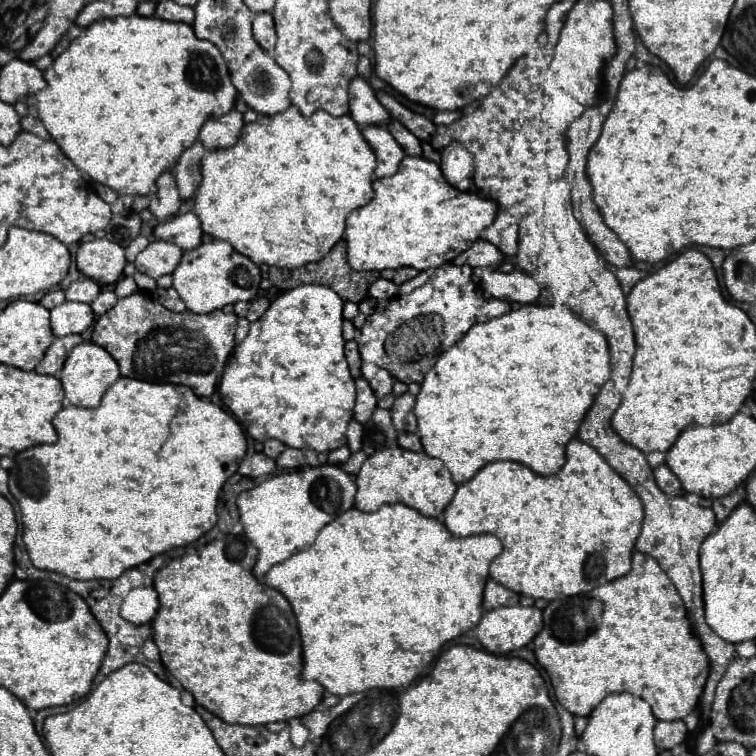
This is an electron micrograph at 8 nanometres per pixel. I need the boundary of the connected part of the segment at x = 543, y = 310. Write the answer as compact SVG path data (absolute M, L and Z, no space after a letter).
M526 304L526 306L520 306L516 310L508 310L506 314L498 316L498 318L474 324L452 348L448 348L438 358L436 366L426 372L424 382L420 384L420 392L416 396L416 406L414 406L414 414L418 418L418 434L420 434L424 452L434 456L434 458L440 458L448 466L448 470L452 472L452 478L456 484L468 482L480 468L484 468L486 464L496 462L496 460L520 462L520 464L526 464L528 468L532 468L536 474L552 476L564 464L566 444L576 436L578 426L580 426L586 410L592 406L596 392L600 392L600 388L608 380L610 380L610 364L608 364L606 338L594 326L590 326L586 320L576 316L576 312L572 312L568 308L562 310L556 306L538 306L538 304Z

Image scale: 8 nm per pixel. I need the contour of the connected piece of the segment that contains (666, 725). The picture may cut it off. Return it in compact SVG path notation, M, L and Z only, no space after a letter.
M682 720L674 722L658 722L656 724L656 746L658 748L674 748L676 744L682 744L688 736L688 728Z

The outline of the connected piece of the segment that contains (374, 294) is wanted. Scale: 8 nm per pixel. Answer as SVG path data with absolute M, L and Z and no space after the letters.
M378 278L378 280L372 282L370 288L368 288L368 296L374 298L376 302L394 298L396 294L398 294L398 284L392 284L392 282L386 280L386 278Z

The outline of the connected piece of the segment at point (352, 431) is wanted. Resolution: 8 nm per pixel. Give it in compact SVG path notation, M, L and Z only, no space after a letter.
M350 420L346 438L348 438L350 452L358 452L362 448L362 424L358 420Z

